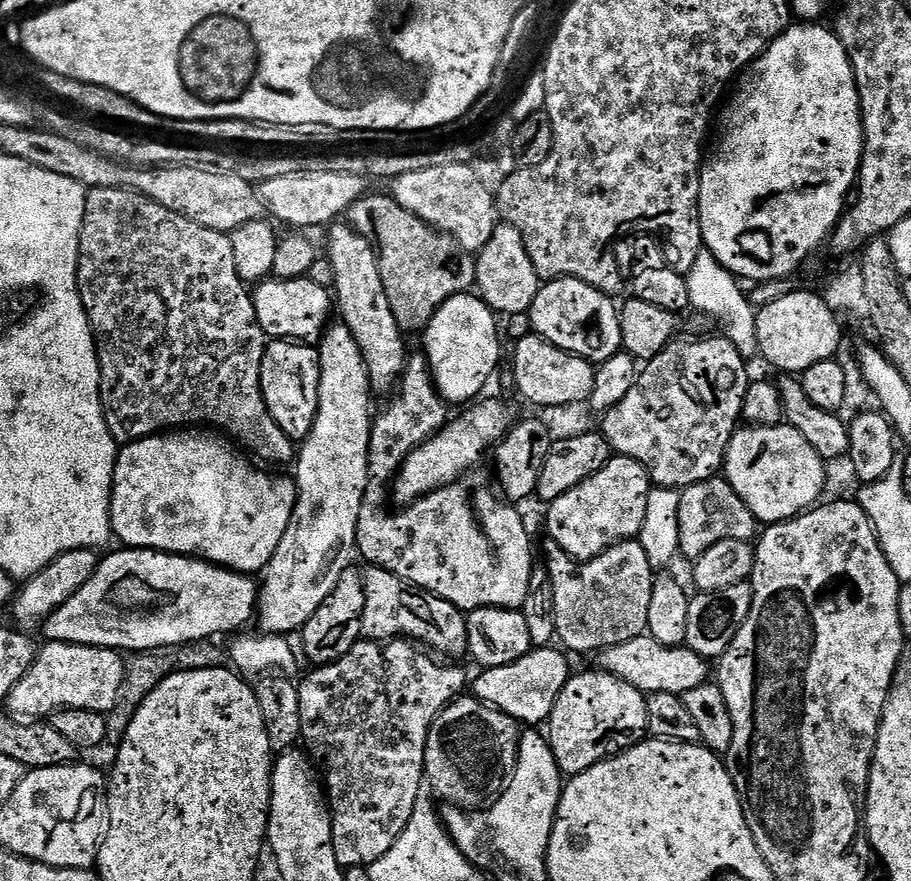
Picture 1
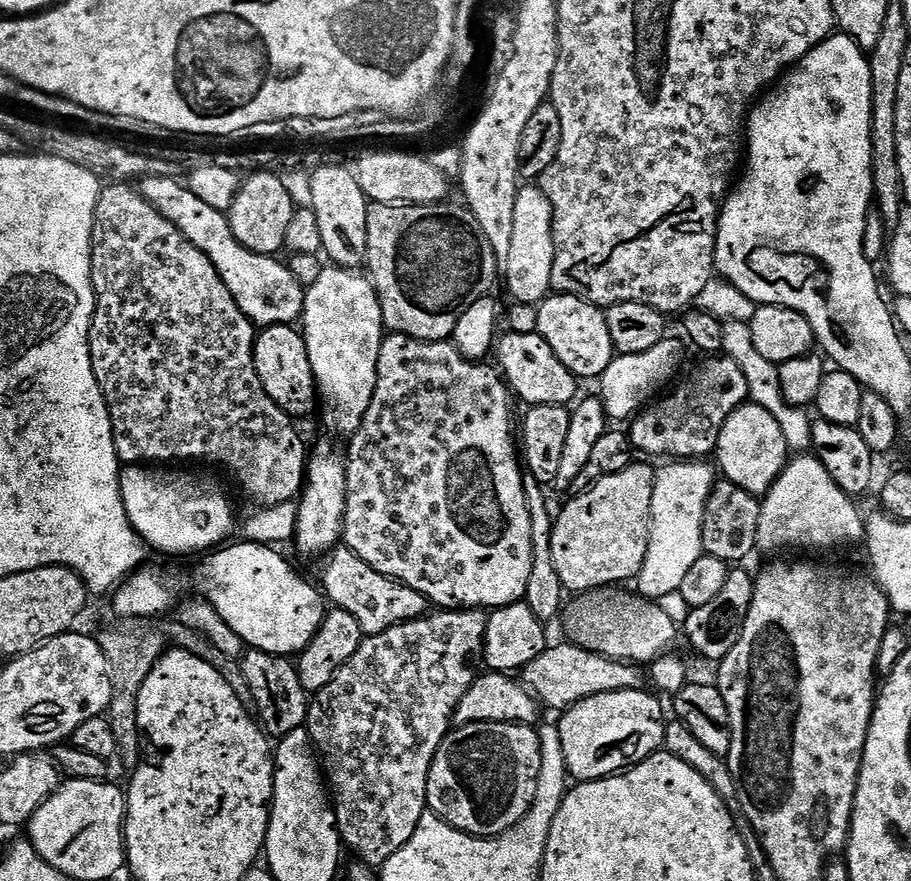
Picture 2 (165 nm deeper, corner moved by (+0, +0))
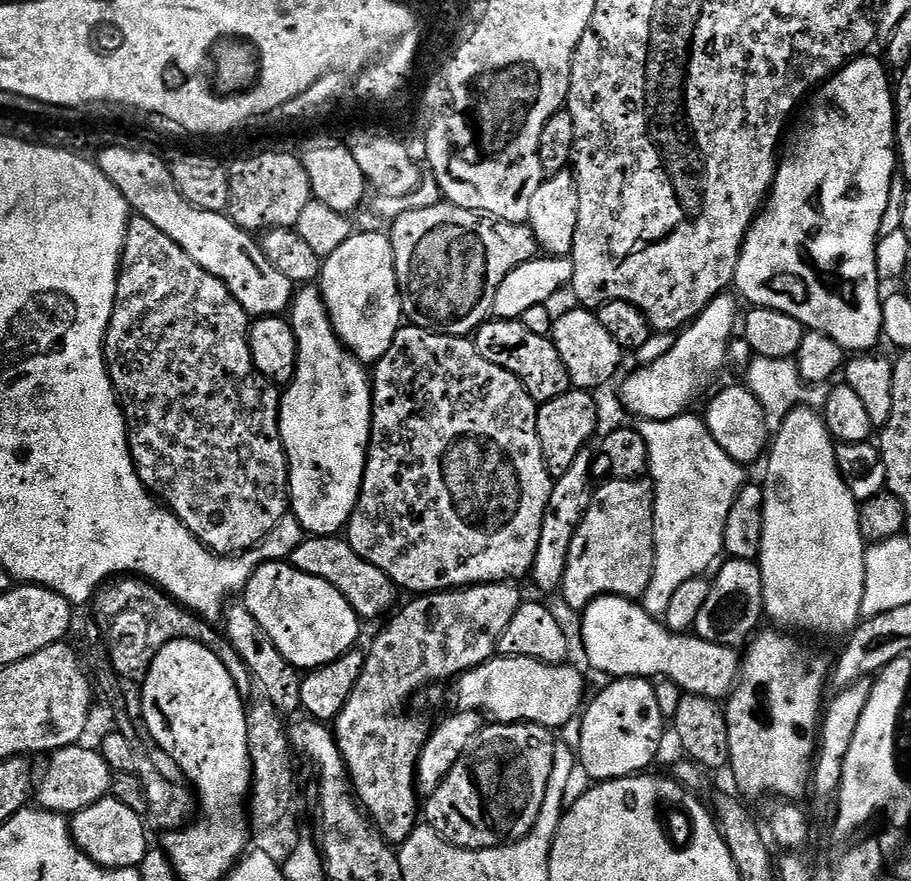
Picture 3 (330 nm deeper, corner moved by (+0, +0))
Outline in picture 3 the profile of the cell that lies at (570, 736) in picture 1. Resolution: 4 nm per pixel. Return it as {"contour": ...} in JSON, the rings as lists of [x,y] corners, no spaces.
{"contour":[[[626,676],[613,679],[609,684],[612,685],[602,689],[582,712],[578,764],[592,782],[620,780],[651,769],[648,767],[655,762],[664,740],[666,719],[658,708],[653,681]]]}

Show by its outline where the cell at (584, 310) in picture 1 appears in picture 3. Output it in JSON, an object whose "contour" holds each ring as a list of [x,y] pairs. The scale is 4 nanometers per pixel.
{"contour":[[[576,306],[573,312],[557,315],[552,322],[550,339],[577,389],[600,388],[620,368],[622,349],[618,342],[614,342],[614,338],[610,338],[610,333],[606,326],[602,326],[599,315],[587,307]]]}

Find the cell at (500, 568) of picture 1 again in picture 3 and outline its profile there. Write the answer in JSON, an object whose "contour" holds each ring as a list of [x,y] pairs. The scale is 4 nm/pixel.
{"contour":[[[397,327],[393,331],[387,348],[370,368],[371,427],[368,429],[364,473],[360,478],[359,491],[346,525],[348,545],[359,556],[366,558],[366,562],[378,566],[378,570],[386,573],[397,589],[404,591],[405,588],[406,591],[412,592],[408,594],[446,592],[449,588],[467,588],[474,584],[519,581],[519,576],[527,577],[532,571],[542,533],[542,518],[546,513],[554,483],[554,478],[548,473],[536,429],[538,402],[529,394],[526,386],[522,386],[519,378],[510,374],[510,370],[502,370],[502,366],[486,362],[486,358],[478,354],[471,339],[448,336],[452,334],[431,328],[403,327]]]}

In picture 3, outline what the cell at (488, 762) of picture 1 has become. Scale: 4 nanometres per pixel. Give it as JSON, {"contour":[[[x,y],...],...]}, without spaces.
{"contour":[[[492,722],[489,725],[489,728],[488,725],[481,727],[480,733],[472,737],[470,746],[466,746],[466,750],[458,758],[458,762],[454,762],[454,766],[448,771],[443,782],[425,799],[428,801],[425,804],[423,801],[422,804],[423,819],[424,816],[428,819],[425,820],[427,827],[433,828],[443,840],[456,845],[457,848],[471,848],[473,850],[477,848],[501,848],[503,844],[515,844],[516,841],[521,840],[526,834],[530,834],[530,830],[542,810],[542,802],[546,798],[546,786],[550,782],[550,770],[554,770],[554,750],[558,740],[554,735],[553,729],[544,728],[541,724],[502,724]]]}

